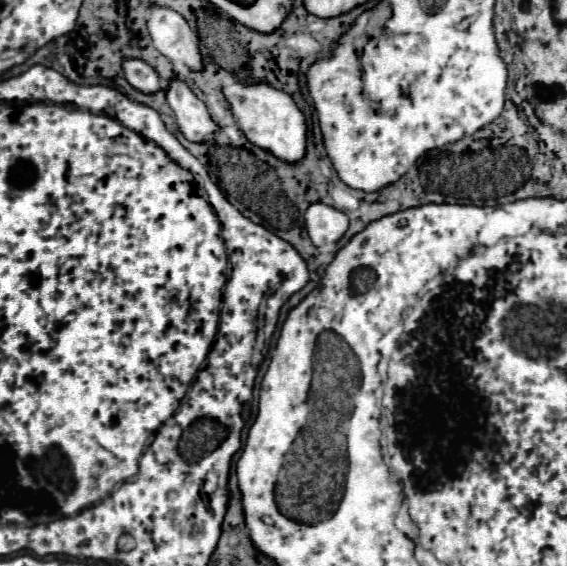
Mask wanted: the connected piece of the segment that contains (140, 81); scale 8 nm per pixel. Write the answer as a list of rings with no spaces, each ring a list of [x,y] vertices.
[[[123,57],[123,71],[125,79],[139,91],[143,93],[155,93],[161,89],[159,75],[155,73],[153,67],[149,67],[143,59],[133,59],[133,57]]]

